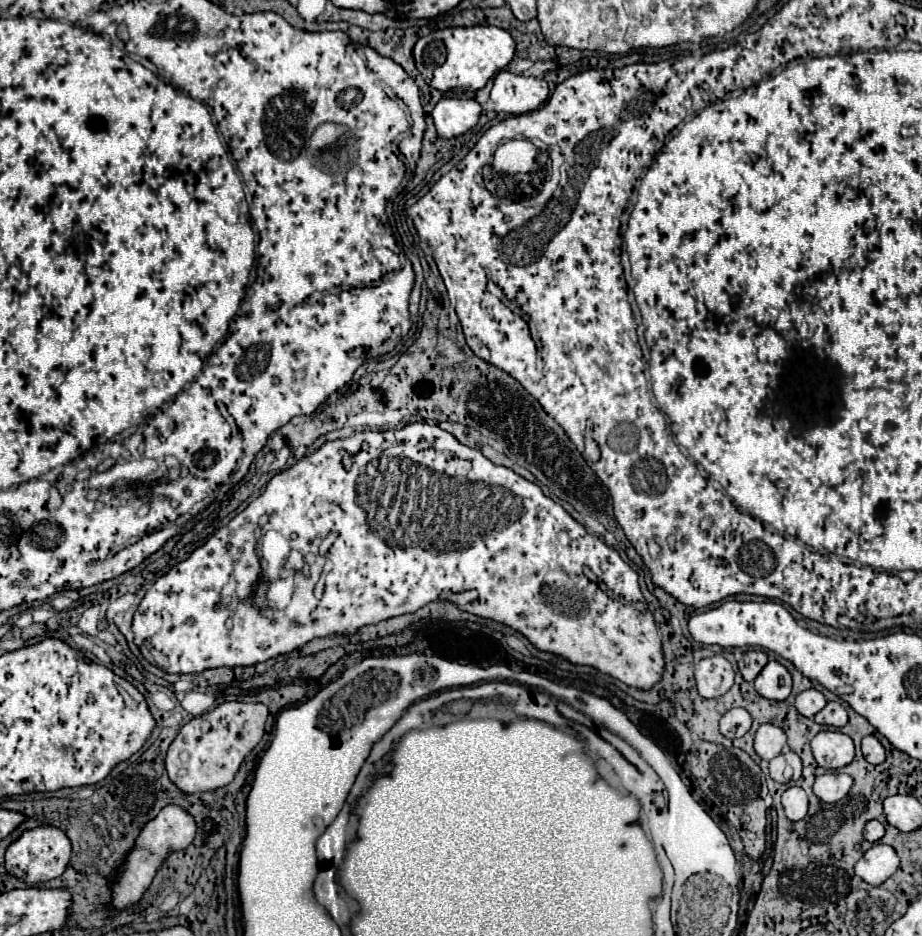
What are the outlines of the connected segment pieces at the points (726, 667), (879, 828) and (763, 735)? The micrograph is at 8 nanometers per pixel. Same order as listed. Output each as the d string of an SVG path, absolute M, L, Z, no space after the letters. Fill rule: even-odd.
M720 655L702 659L694 667L694 677L696 677L698 693L704 699L722 697L734 685L734 669L730 661Z
M876 819L868 821L866 827L864 827L864 837L866 837L866 841L870 841L870 843L880 841L880 839L884 837L884 825L882 825L880 821L876 821Z
M770 723L760 725L760 729L754 737L754 751L758 753L760 759L770 761L770 759L778 757L778 753L782 753L784 745L786 745L786 735L780 727L770 725Z

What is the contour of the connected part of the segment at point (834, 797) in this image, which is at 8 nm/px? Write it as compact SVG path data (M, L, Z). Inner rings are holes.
M826 773L826 775L816 777L812 789L814 789L814 793L816 793L816 797L818 797L820 801L836 803L836 801L840 801L842 797L846 797L846 793L850 791L852 783L854 783L854 781L852 781L850 775L844 775L844 773L838 773L838 775Z

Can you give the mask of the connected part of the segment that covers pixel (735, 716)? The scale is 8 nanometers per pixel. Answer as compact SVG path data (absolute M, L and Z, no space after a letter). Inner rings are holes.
M730 709L720 719L720 733L726 739L744 737L750 731L750 727L752 727L752 717L746 709Z

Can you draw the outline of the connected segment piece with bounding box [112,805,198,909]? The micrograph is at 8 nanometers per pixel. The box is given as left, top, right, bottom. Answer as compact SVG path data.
M176 805L164 807L158 813L158 817L144 827L144 831L140 833L140 837L136 841L136 849L132 853L128 853L126 863L122 867L122 877L118 879L118 885L112 887L112 891L114 891L112 905L118 909L124 909L124 907L136 903L142 897L142 893L146 891L146 887L150 885L156 869L160 867L160 863L168 855L168 851L188 847L194 841L196 831L198 831L198 827L196 827L192 815L188 815L182 807L176 807Z

